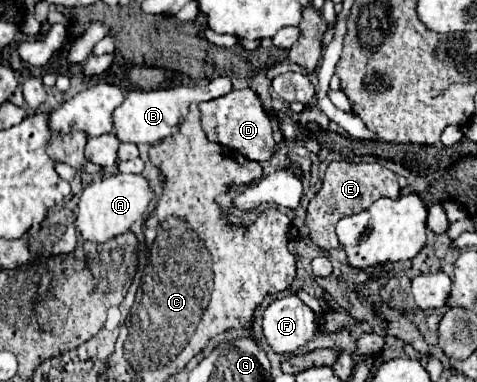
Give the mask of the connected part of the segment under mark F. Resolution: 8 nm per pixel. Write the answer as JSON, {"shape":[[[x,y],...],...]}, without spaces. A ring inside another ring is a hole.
{"shape":[[[299,296],[273,300],[263,314],[263,334],[275,352],[297,352],[317,336],[315,312]]]}

